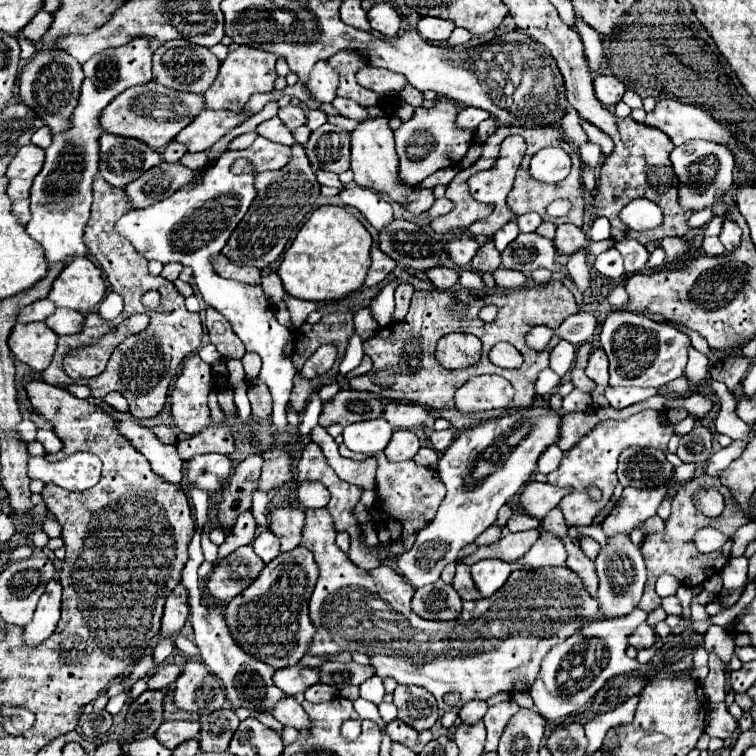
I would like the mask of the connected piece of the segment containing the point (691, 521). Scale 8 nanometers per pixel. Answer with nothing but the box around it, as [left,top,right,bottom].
[638,473,748,613]

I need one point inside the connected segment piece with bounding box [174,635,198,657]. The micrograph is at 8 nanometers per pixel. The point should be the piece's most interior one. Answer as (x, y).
(187, 647)

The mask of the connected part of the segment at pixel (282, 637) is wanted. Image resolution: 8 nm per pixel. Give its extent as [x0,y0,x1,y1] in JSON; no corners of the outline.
[226,547,318,669]

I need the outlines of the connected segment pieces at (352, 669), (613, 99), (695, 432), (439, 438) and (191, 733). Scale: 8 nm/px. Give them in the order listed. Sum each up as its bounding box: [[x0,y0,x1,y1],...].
[[320,661,376,689],[594,75,626,105],[676,425,712,463],[430,429,454,451],[156,721,200,749]]

